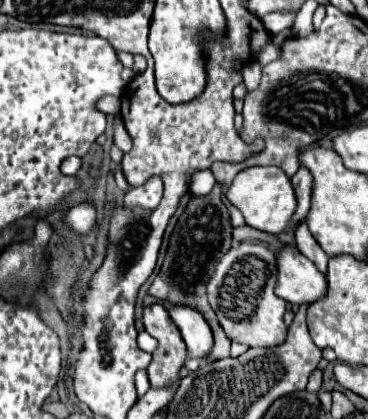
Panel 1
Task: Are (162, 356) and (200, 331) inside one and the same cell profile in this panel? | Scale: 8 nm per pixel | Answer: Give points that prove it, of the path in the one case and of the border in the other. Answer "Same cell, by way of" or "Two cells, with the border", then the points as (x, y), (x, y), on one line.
Two cells, with the border (167, 306), (172, 322), (176, 324), (182, 340), (186, 343), (187, 357)

